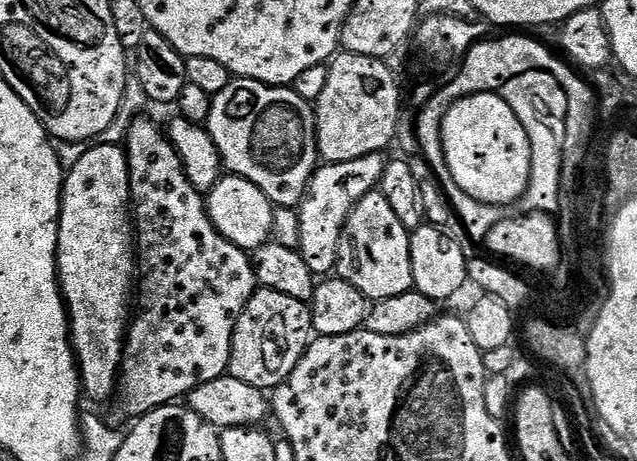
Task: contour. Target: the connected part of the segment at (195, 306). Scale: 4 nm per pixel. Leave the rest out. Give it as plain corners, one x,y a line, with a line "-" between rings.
137,118
129,125
128,131
124,133
123,147
125,157
129,159
129,199
131,201
131,215
135,221
135,255
137,267
139,269
139,296
141,292
141,305
136,305
135,315
127,329
125,338
125,353
121,355
121,370
119,373
119,397
121,405
117,412
121,416
133,416
140,418
146,416
148,412
154,412
157,408
162,408
165,404
171,404
188,397
203,382
211,382
215,378
226,375
229,370
229,359
231,358
231,346
233,345
233,331
237,325
237,320
243,314
247,302
253,297
259,285
257,283
257,273
254,261
250,253
242,248
237,248
227,238
218,234
217,227
209,221
209,209
207,200
202,193
191,186
191,182
185,176
185,167
181,165
181,159
177,151
169,143
169,137
157,124
152,124
149,120

